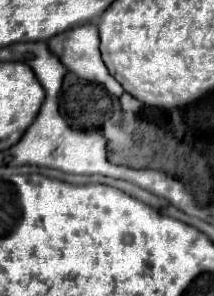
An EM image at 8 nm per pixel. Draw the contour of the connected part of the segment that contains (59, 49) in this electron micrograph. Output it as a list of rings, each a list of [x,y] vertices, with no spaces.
[[[95,23],[69,29],[49,39],[49,49],[63,61],[63,65],[85,81],[103,85],[111,95],[121,95],[123,87],[107,71],[99,53],[99,31]]]

